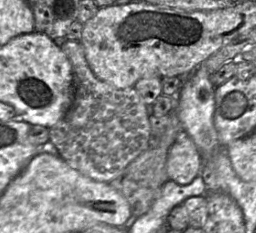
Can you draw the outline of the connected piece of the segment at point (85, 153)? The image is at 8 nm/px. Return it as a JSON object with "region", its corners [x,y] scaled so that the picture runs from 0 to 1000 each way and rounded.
{"region":[[[262,172],[238,210],[285,292],[289,416],[270,472],[195,549],[191,605],[223,635],[230,670],[324,751],[391,781],[430,781],[531,674],[586,627],[590,549],[559,442],[527,373],[449,378],[383,339],[355,300],[313,176]]]}

